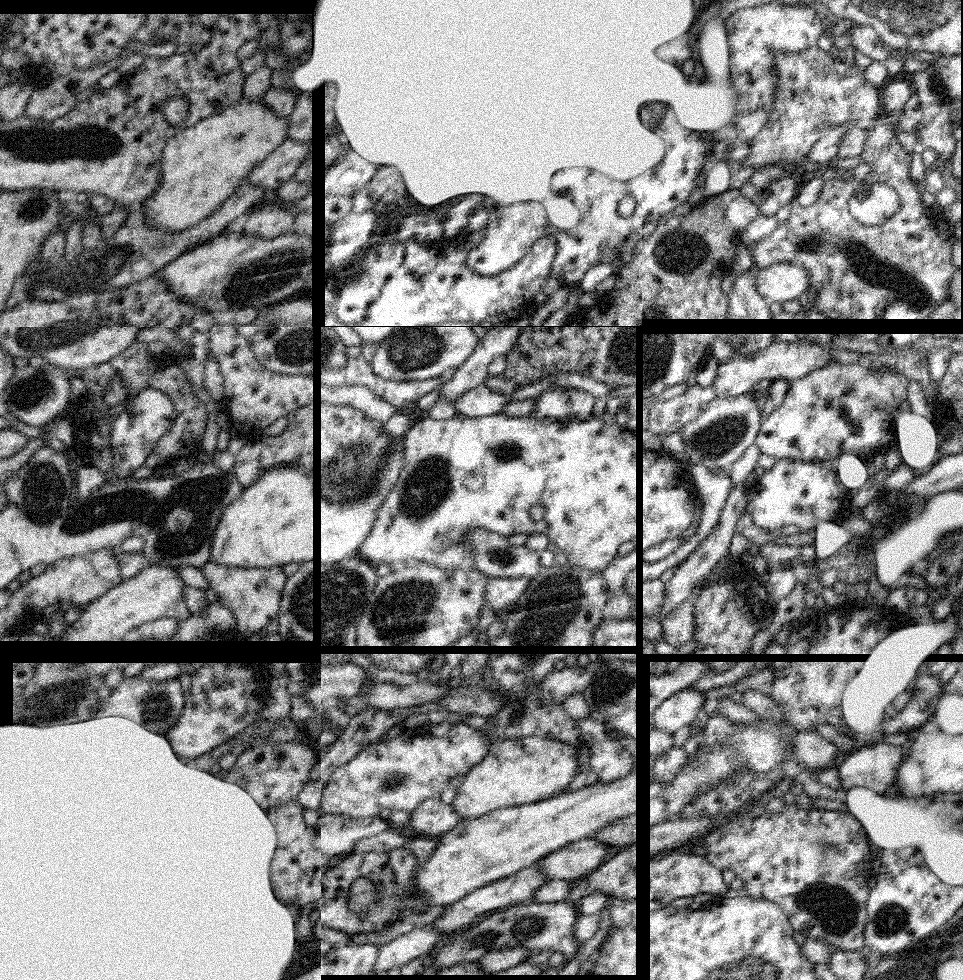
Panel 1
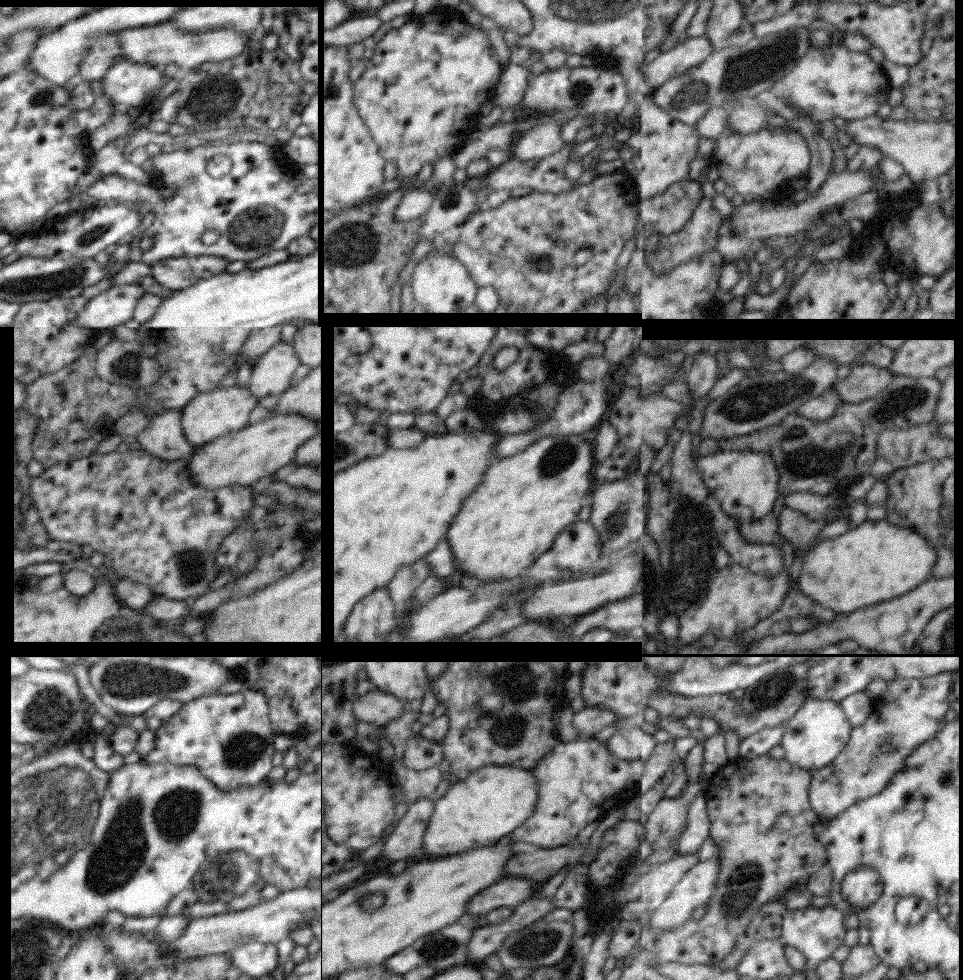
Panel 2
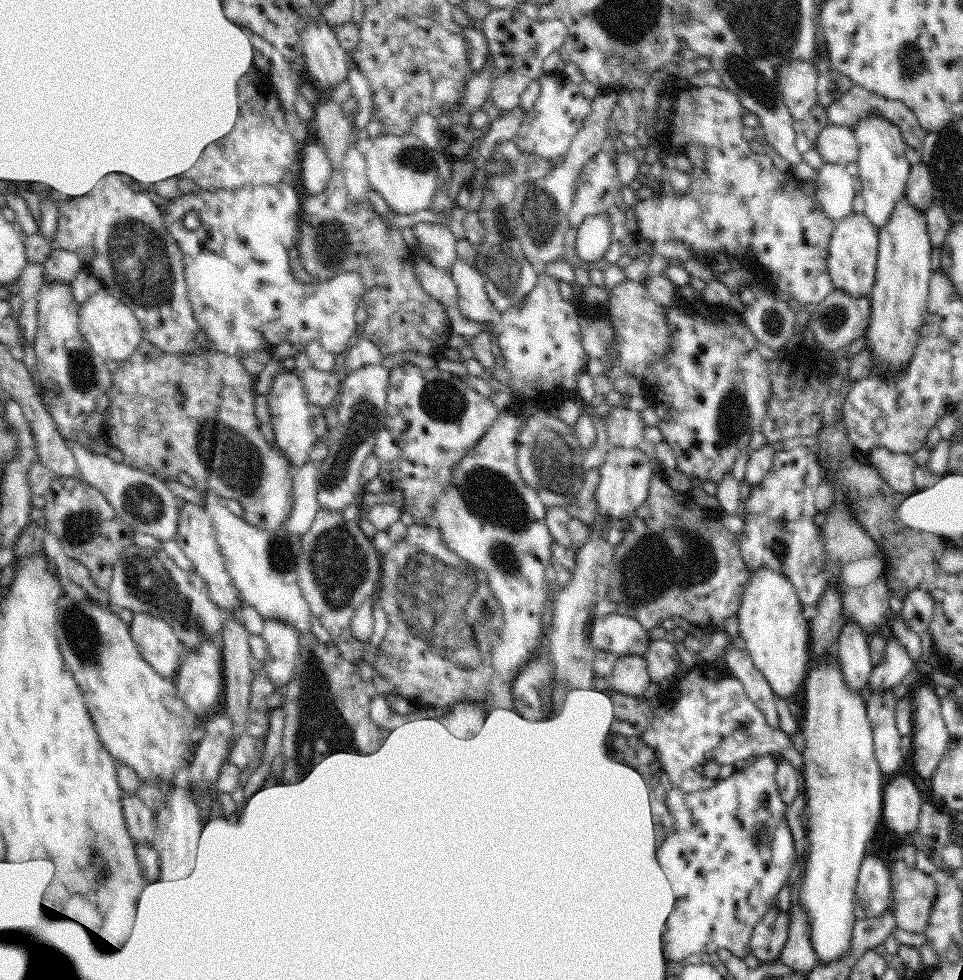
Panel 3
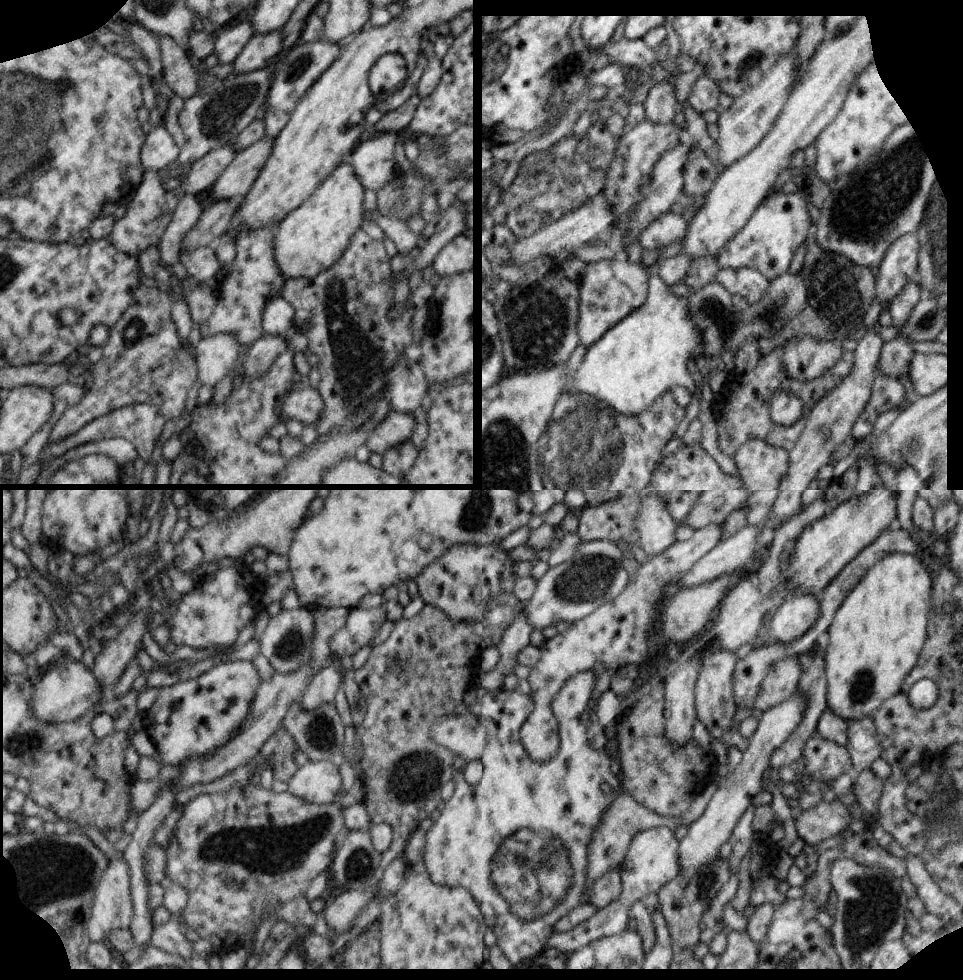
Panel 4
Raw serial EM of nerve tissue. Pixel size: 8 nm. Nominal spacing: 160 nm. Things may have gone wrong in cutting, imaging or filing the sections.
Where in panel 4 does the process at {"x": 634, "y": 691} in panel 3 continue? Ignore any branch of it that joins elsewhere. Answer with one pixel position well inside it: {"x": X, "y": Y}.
{"x": 459, "y": 254}

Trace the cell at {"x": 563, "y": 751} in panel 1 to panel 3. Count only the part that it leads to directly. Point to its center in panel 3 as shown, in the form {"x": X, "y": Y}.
{"x": 771, "y": 616}

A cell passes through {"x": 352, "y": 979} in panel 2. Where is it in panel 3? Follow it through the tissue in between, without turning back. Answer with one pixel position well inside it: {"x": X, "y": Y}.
{"x": 902, "y": 807}

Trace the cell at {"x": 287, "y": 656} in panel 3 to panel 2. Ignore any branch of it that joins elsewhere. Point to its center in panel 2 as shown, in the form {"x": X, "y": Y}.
{"x": 923, "y": 356}

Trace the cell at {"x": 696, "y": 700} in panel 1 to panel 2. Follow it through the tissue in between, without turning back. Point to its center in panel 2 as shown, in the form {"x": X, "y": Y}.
{"x": 631, "y": 744}

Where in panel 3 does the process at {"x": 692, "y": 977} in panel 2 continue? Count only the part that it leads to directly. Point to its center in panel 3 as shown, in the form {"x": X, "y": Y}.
{"x": 306, "y": 506}

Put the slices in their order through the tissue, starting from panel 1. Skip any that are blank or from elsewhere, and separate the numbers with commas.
1, 4, 2, 3

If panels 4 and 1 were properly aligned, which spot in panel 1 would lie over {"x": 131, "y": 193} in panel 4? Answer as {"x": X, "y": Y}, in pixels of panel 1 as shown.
{"x": 660, "y": 913}

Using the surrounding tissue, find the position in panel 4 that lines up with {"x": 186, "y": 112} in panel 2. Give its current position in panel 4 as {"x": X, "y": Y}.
{"x": 602, "y": 133}

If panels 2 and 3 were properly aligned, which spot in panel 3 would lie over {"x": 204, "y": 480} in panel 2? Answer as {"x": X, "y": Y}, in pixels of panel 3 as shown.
{"x": 913, "y": 279}

